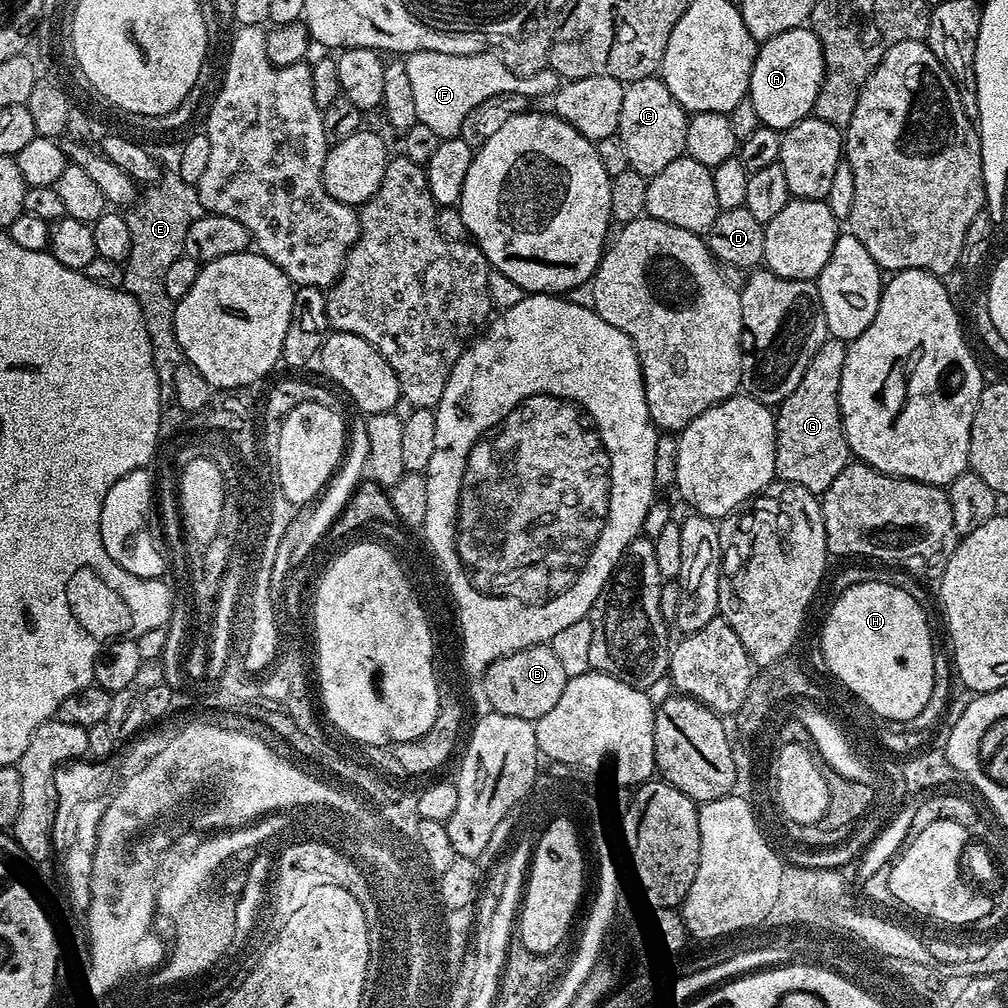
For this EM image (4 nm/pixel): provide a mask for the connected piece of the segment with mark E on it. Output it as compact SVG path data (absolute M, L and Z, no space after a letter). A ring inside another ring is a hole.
M179 178L161 179L148 193L141 195L127 217L130 230L130 252L124 264L123 291L130 293L140 304L142 318L146 322L146 334L152 347L154 374L158 374L160 398L164 402L175 401L174 372L182 362L182 353L174 330L176 301L166 294L166 270L174 258L184 255L186 230L199 216L205 215L196 189Z

